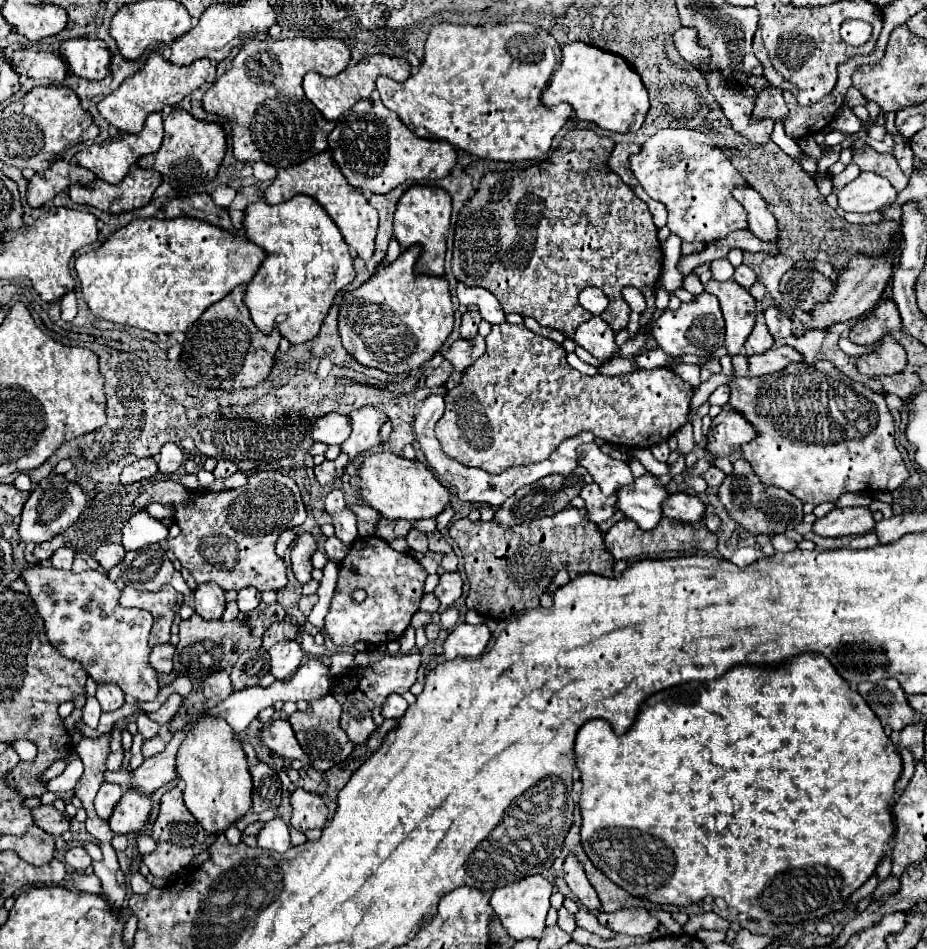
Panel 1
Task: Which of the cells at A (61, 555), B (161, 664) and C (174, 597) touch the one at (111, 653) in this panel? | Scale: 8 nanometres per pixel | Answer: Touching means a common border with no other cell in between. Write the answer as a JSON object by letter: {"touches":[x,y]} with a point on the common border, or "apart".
{"A":{"touches":[58,568]},"B":{"touches":[150,662]},"C":{"touches":[142,609]}}

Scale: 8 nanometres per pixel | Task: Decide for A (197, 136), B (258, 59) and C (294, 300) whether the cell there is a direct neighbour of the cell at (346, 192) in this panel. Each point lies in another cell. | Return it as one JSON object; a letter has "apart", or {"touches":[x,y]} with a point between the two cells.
{"A":"apart","B":{"touches":[303,161]},"C":{"touches":[320,205]}}

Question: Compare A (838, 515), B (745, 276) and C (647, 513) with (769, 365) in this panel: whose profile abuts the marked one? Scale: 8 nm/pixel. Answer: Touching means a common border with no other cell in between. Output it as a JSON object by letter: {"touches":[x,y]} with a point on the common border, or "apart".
{"A":"apart","B":"apart","C":"apart"}

